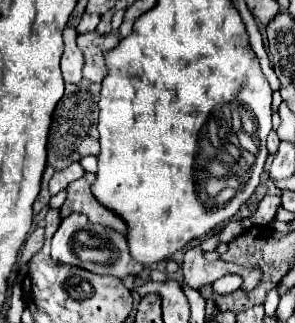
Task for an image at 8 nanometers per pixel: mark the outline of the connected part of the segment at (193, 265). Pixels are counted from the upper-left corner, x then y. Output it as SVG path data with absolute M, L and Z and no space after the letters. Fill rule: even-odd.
M200 247L186 249L184 261L182 261L182 265L180 265L186 283L190 283L190 287L194 287L194 289L198 289L198 287L204 285L204 283L212 283L212 281L216 281L218 277L230 273L230 271L226 269L226 263L224 263L224 261L206 263L204 257L202 257L202 253L204 253L204 251L202 251Z

